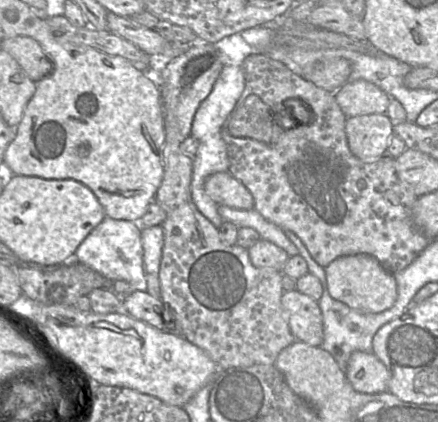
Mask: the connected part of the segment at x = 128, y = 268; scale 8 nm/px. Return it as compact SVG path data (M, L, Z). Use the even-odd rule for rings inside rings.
M106 216L77 248L74 260L102 274L112 281L126 281L133 289L145 290L142 228L138 222L117 220Z

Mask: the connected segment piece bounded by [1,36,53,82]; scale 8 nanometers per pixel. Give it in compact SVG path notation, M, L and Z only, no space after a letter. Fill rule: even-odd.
M5 37L2 39L1 49L9 53L34 82L38 82L53 71L52 58L31 37Z

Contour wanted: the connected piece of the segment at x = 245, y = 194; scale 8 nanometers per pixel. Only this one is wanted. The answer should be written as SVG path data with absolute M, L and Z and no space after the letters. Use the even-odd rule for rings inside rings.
M217 172L204 182L205 193L217 204L235 209L254 208L254 199L249 190L229 172Z

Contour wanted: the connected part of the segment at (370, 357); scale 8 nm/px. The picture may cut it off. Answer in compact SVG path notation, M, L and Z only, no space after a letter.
M372 351L351 353L344 373L353 389L357 392L375 394L386 391L390 372Z

